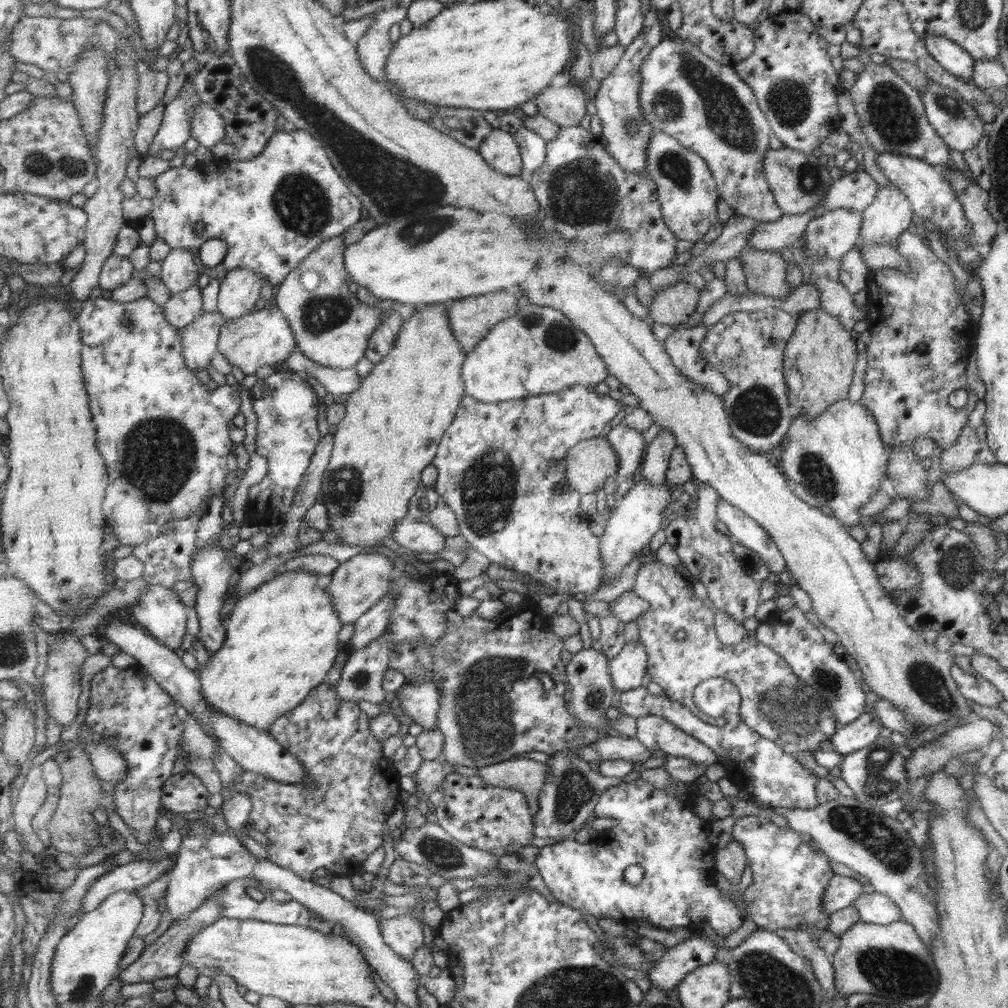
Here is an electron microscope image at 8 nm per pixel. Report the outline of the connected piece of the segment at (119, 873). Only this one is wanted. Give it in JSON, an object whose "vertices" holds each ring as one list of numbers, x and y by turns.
{"vertices":[[164,856,163,860,157,862,148,859,131,861,102,874,88,888,85,898,83,898,83,910,78,918,96,910,110,894,122,890,135,892,149,886,153,880,157,880,157,877,169,868,168,856]]}

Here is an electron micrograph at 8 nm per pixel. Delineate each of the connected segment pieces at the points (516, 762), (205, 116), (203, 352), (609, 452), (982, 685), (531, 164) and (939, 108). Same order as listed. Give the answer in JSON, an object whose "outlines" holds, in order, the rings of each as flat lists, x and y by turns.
{"outlines":[[[523,756,483,767,478,770,478,775,487,785,511,788,525,794,531,806,531,815,536,818,549,767,547,761,536,762]],[[201,103,192,118,192,137,209,148,220,143,226,135,226,120,210,104]],[[203,312,183,330,183,357,187,367,197,373,211,365,213,356,219,352,222,326,226,320,219,312]],[[606,438,581,442,566,456,567,478,583,494,597,492,619,470,620,458]],[[957,665,950,666,951,678,955,681,955,686,963,698,972,700,983,706,995,707,997,702,1003,699,996,688,983,677,974,674,969,675]],[[524,124,514,135,523,157,523,178,529,178,545,161,548,142]],[[929,81,924,89,919,93,919,99,923,103,924,117,949,149,960,152,969,150,975,146,981,135,987,133,989,123,984,124,977,117,974,109,958,97,957,91,945,88,933,81]]]}

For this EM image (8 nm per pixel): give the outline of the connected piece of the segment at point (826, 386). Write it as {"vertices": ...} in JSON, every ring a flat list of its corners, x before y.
{"vertices":[[821,308,799,312,795,328,783,349,783,379,788,404,804,419,818,417,832,402,847,398,856,356,854,335,843,330]]}

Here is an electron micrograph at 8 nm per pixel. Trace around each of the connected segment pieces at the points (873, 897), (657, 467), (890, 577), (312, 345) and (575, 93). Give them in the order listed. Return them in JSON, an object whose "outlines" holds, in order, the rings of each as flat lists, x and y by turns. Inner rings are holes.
{"outlines":[[[876,892,861,893,853,902,862,923,887,925,901,921,901,913,895,907,895,902]],[[661,428,661,433,653,442,647,444,644,463,639,474,649,484,666,484,666,472,670,465,672,452,677,447,677,437,669,429]],[[901,557,889,559,888,561,877,561,874,563,877,581,883,587,889,597,900,590,910,590,919,584,919,574,916,568]],[[344,236,330,238,321,243,303,262,278,286,275,304,287,316,300,352,317,362,321,367,349,369,361,358,366,358,367,347,375,330,387,320,391,313,401,310,396,301,381,300,381,305,367,305,349,292,350,275,344,261],[305,270,317,270,321,284,314,289,301,284]],[[560,82,549,85,534,99,540,113,560,127,577,126,587,114,587,94,582,85]]]}

